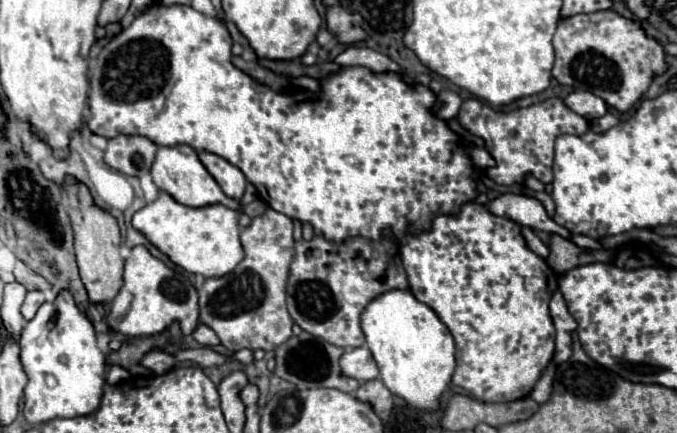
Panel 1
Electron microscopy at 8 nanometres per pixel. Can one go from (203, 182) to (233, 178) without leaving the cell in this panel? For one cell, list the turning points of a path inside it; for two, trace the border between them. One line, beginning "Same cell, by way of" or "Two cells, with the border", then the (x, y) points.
Two cells, with the border (197, 151), (200, 162), (214, 177), (218, 186), (224, 191), (224, 194), (240, 201)

